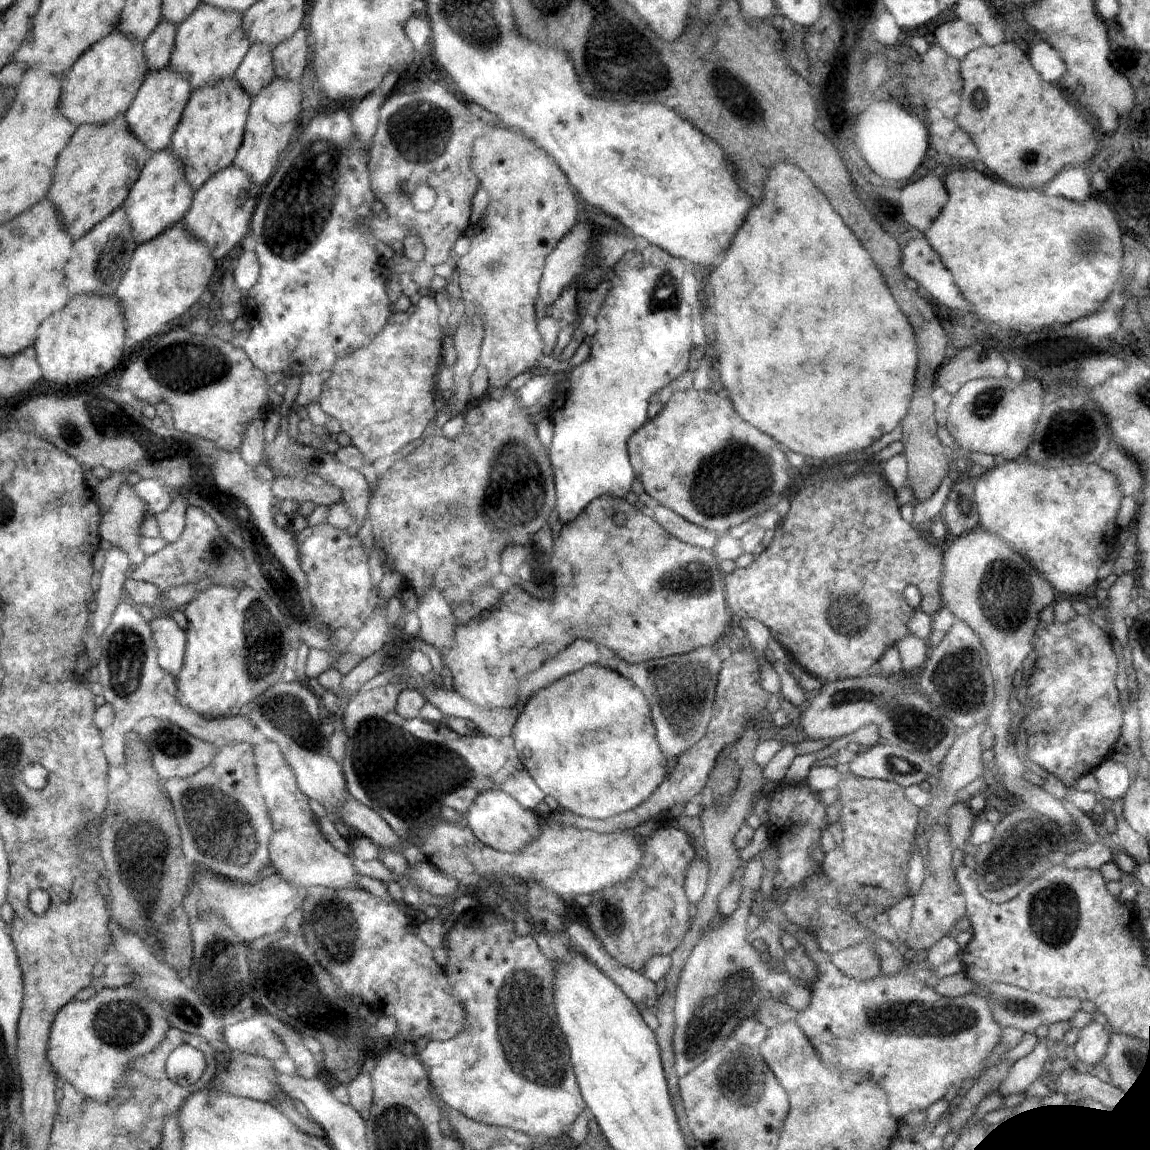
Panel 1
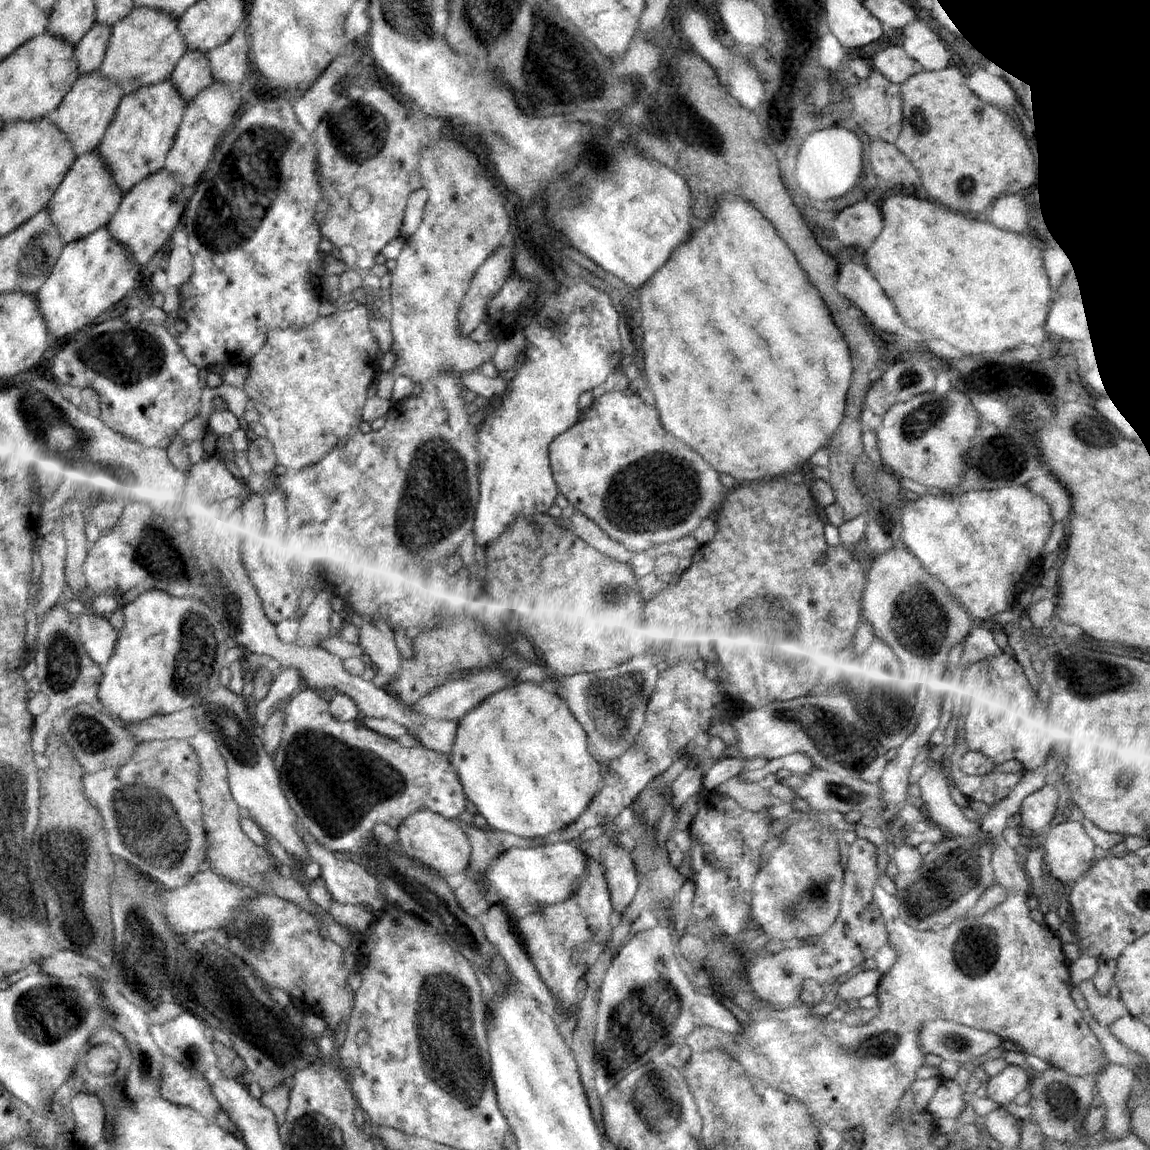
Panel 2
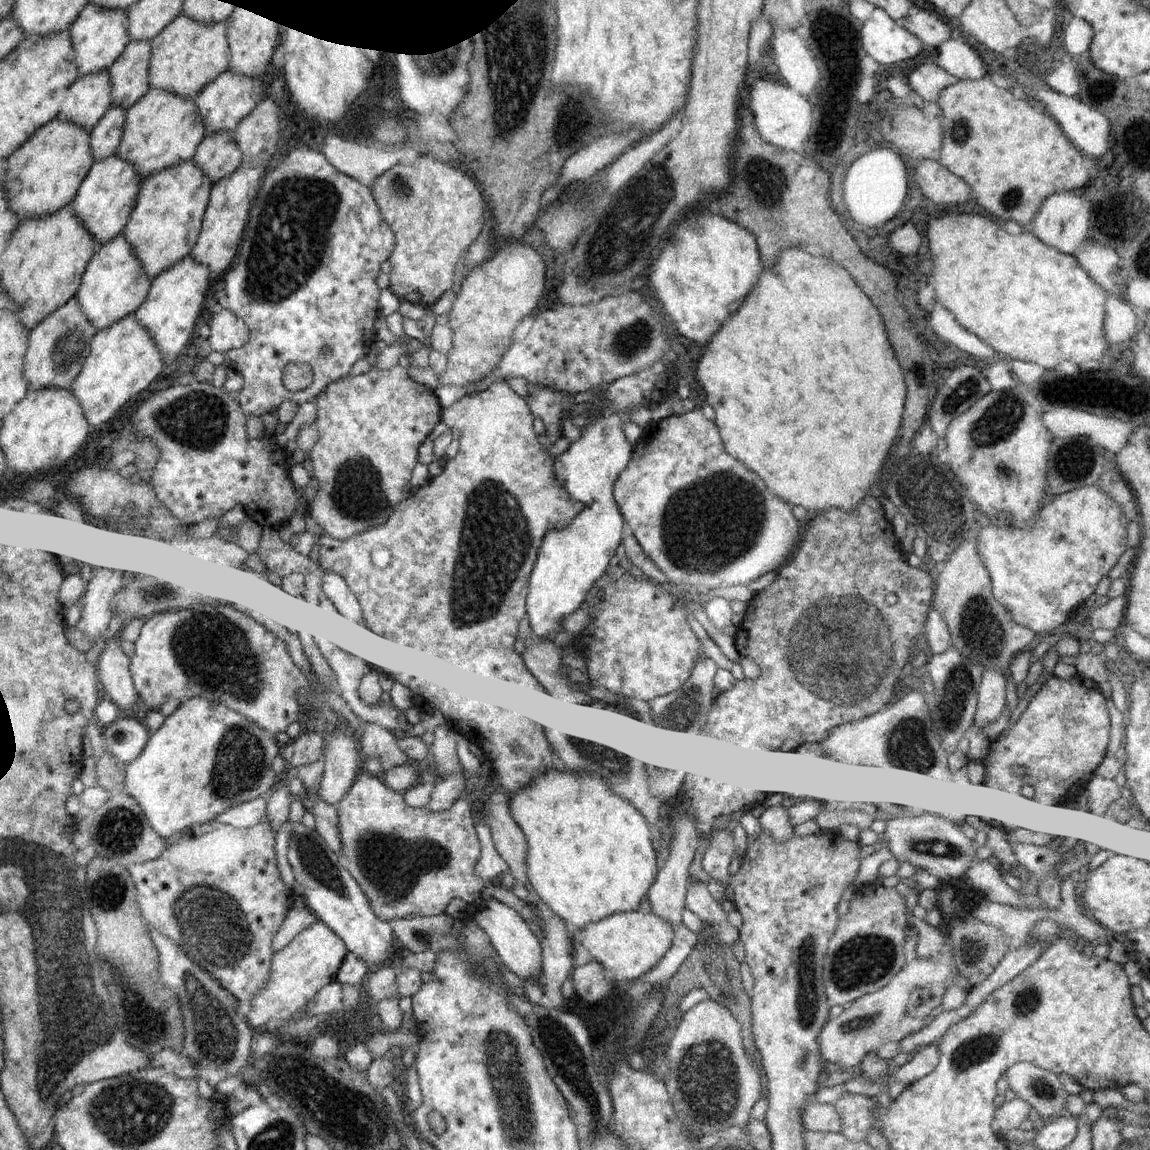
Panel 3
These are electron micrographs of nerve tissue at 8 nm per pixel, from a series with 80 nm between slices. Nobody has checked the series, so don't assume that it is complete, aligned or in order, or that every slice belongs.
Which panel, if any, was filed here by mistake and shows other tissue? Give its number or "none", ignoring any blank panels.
none

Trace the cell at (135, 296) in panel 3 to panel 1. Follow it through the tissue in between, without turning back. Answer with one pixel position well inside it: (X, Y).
(162, 197)

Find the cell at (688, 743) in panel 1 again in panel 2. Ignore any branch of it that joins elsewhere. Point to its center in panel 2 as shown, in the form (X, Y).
(611, 706)

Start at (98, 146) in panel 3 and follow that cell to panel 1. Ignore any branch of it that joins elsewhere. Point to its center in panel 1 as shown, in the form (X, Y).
(158, 46)

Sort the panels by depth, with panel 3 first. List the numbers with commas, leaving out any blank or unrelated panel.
3, 2, 1

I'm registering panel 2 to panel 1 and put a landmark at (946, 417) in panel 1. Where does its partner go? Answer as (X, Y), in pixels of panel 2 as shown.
(869, 440)

